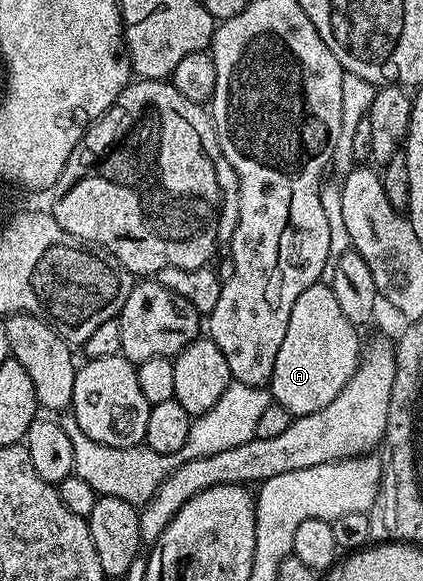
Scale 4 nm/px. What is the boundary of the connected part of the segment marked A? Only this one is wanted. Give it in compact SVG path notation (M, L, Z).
M329 285L304 288L304 292L296 296L296 304L292 304L288 332L284 332L284 344L280 344L280 356L276 356L276 368L268 383L273 401L288 408L292 416L328 408L358 367L360 345L354 330L357 330L355 323L340 312L340 303Z

